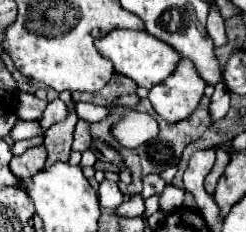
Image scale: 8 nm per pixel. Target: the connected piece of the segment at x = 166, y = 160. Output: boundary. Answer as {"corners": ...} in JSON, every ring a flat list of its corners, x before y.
{"corners":[[203,96,191,118,181,120,179,124,167,124,163,118,157,118,157,122,161,128,159,136,135,150,141,160,141,174,161,174,167,166,179,162,183,148,189,142,195,142,211,124,209,98]]}

